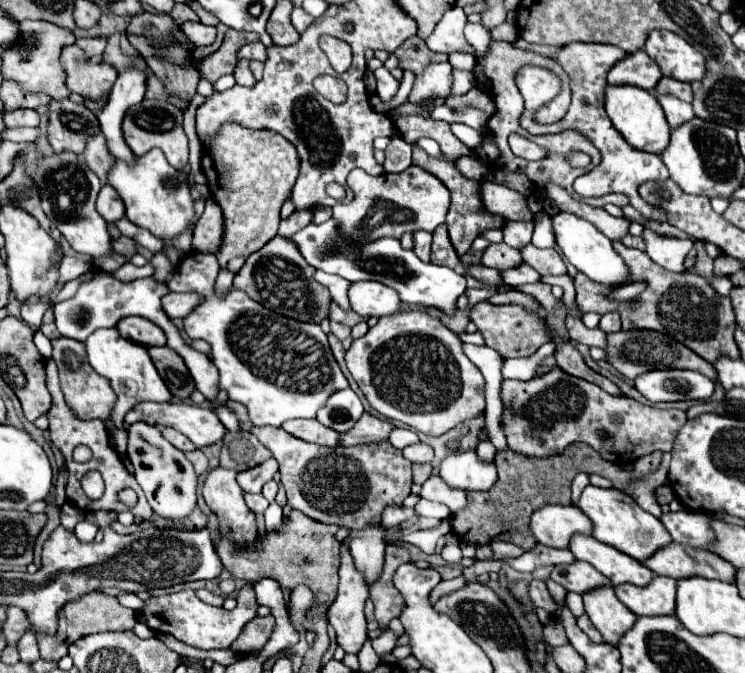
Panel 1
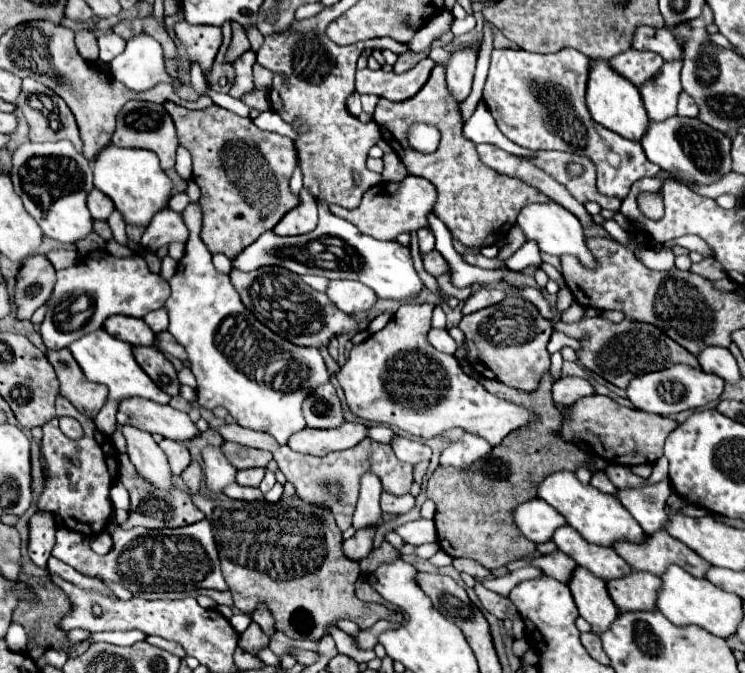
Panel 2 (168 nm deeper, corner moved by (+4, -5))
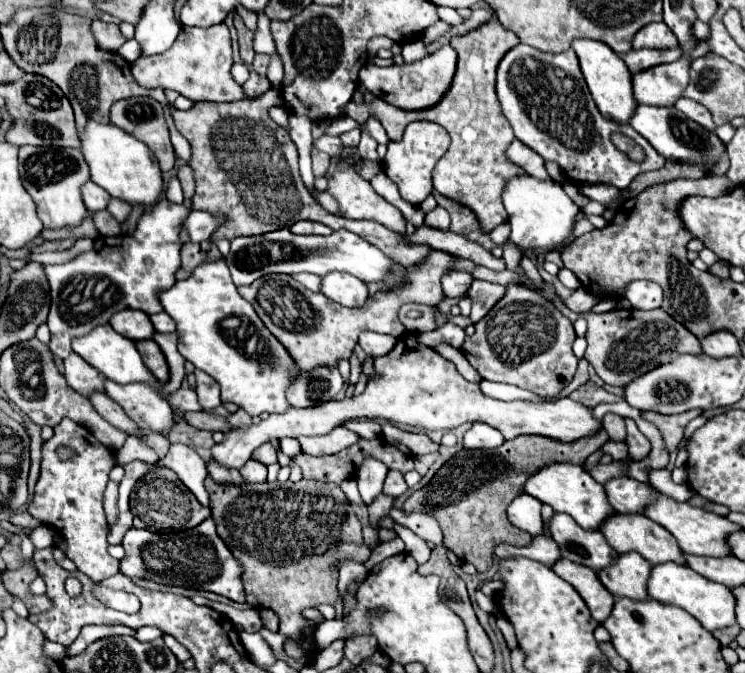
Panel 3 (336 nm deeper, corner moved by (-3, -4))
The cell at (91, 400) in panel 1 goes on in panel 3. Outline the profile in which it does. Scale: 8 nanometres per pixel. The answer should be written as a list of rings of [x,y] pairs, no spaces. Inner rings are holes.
[[[74,352],[64,360],[64,378],[80,394],[88,396],[94,390],[104,390],[104,376],[96,368],[88,368]]]

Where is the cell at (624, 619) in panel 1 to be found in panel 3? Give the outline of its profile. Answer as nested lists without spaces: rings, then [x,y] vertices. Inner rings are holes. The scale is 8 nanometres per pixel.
[[[564,558],[556,560],[556,564],[552,564],[550,568],[568,584],[572,584],[572,588],[584,598],[594,620],[604,622],[610,616],[614,596],[604,588],[604,584],[598,580],[594,570],[590,570],[588,566],[572,564],[570,560]]]

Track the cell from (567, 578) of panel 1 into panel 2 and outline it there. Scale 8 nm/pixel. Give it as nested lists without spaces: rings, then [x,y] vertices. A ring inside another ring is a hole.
[[[557,551],[553,555],[539,555],[539,557],[533,559],[533,565],[537,569],[541,569],[547,577],[553,577],[561,583],[569,583],[573,571],[577,569],[577,563],[561,551]]]

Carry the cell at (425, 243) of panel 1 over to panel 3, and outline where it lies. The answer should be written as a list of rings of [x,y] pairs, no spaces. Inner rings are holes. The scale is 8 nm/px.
[[[436,206],[432,212],[426,214],[426,224],[432,228],[438,228],[438,230],[448,230],[450,216],[442,206]]]

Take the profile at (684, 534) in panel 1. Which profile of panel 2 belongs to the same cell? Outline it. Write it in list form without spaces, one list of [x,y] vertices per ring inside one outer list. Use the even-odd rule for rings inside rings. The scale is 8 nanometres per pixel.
[[[669,478],[661,483],[641,487],[641,489],[623,489],[617,491],[619,501],[625,509],[639,521],[647,535],[665,531],[669,525],[669,515],[665,513],[667,497],[674,492]]]

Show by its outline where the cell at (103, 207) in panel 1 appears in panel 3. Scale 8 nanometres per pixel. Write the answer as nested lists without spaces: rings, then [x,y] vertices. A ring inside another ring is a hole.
[[[88,180],[88,182],[84,182],[84,186],[82,186],[82,200],[84,200],[84,206],[86,206],[88,210],[98,212],[98,210],[104,210],[104,208],[108,206],[110,194],[108,194],[104,188],[100,188],[98,184],[94,184],[92,180]]]

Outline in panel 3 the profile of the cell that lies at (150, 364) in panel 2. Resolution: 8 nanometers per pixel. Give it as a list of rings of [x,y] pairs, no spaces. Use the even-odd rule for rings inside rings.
[[[140,340],[140,342],[136,342],[136,348],[138,348],[146,368],[154,374],[154,378],[158,382],[164,384],[164,380],[168,380],[168,364],[166,364],[166,358],[164,358],[162,350],[158,348],[158,344],[154,340]]]

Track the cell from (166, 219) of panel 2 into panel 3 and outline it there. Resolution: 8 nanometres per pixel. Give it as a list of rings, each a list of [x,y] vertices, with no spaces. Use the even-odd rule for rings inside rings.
[[[192,210],[184,222],[184,228],[188,230],[192,242],[204,242],[204,240],[210,240],[212,232],[216,232],[216,228],[220,228],[224,222],[226,222],[226,216],[214,216],[210,212]]]

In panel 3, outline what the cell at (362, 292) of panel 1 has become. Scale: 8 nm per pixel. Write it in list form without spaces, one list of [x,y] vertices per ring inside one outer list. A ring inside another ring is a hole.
[[[328,272],[322,276],[320,292],[328,296],[332,302],[342,306],[362,306],[368,298],[368,288],[356,276],[346,272]]]

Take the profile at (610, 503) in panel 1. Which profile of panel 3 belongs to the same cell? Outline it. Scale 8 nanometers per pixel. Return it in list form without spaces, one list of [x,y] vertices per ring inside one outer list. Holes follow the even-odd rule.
[[[570,462],[546,464],[528,478],[528,482],[524,484],[524,492],[538,498],[544,504],[550,504],[554,512],[564,512],[572,516],[582,528],[588,530],[598,530],[600,524],[614,512],[604,494],[604,486],[598,484],[582,466]]]

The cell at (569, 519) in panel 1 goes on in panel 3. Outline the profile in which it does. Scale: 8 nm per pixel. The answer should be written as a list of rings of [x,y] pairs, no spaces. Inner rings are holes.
[[[520,494],[512,500],[512,504],[508,506],[508,520],[520,528],[526,530],[532,536],[538,536],[542,532],[542,514],[540,514],[542,502],[528,496],[528,494]]]

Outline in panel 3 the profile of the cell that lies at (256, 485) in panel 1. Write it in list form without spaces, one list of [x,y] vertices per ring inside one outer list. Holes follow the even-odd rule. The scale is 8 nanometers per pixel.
[[[248,460],[242,468],[240,474],[246,482],[264,482],[266,480],[266,466],[256,462],[256,460]]]

